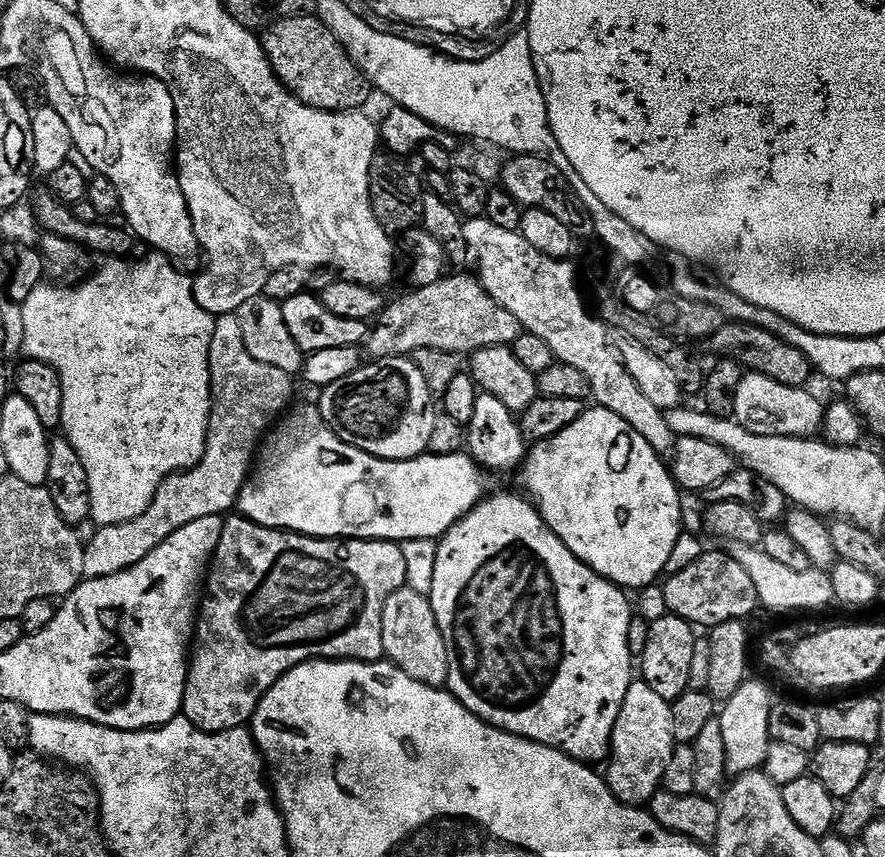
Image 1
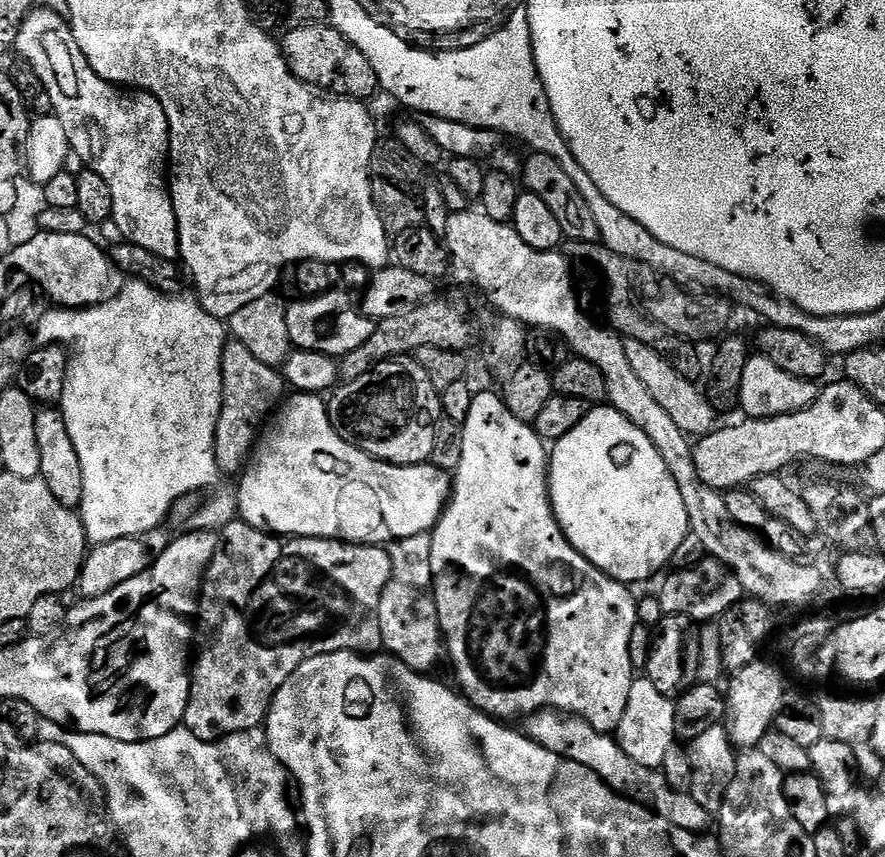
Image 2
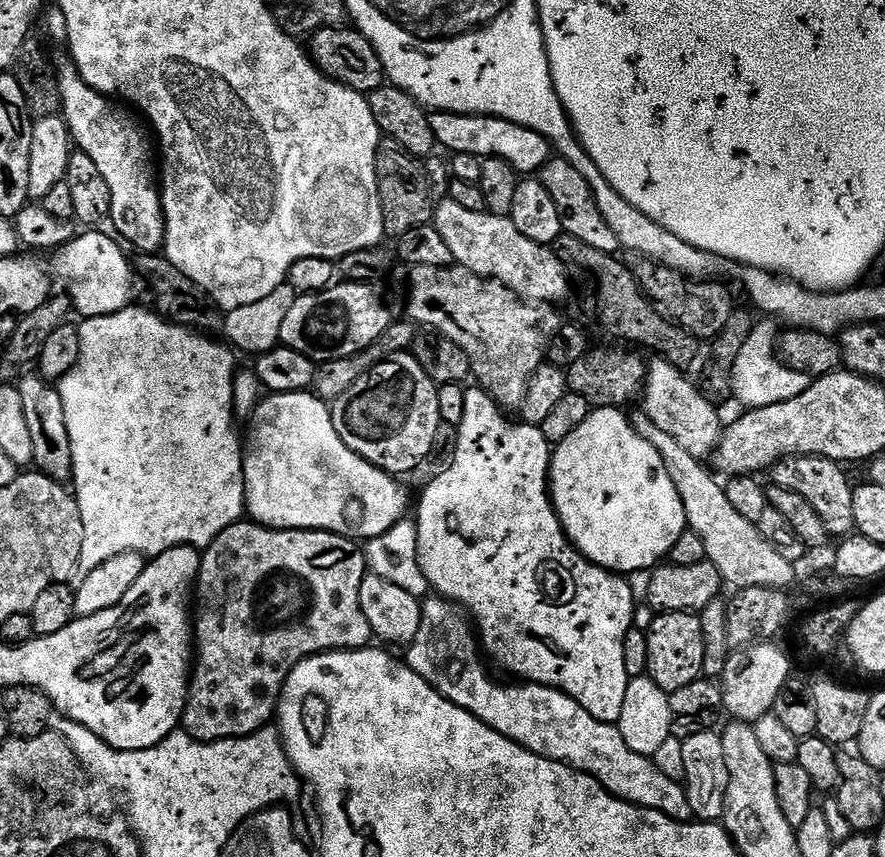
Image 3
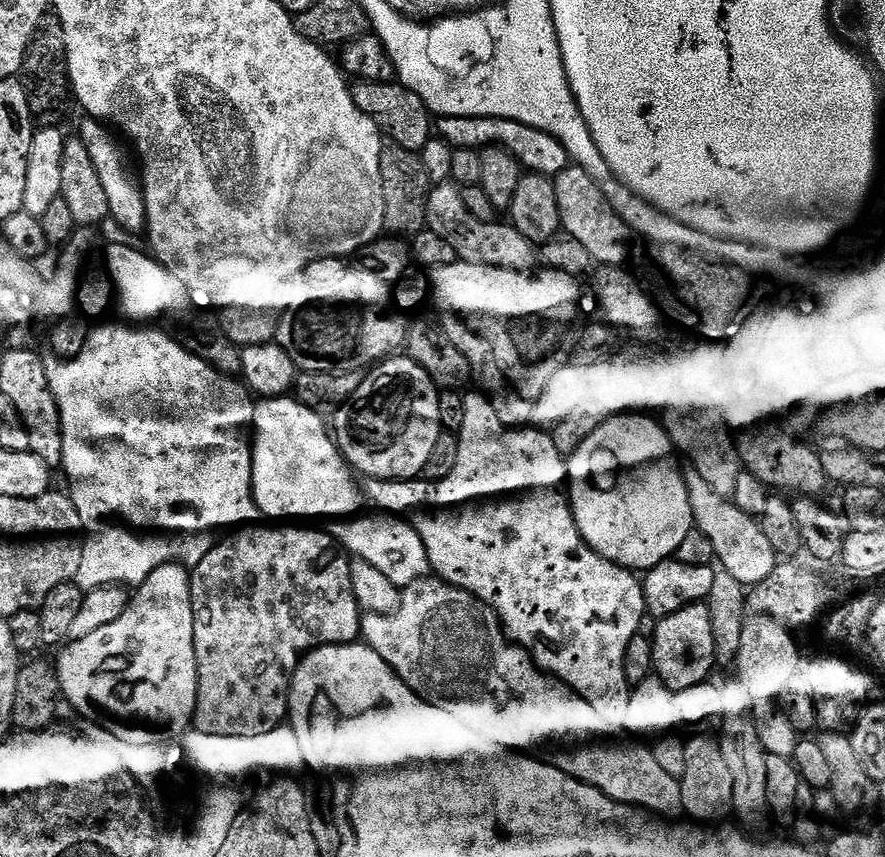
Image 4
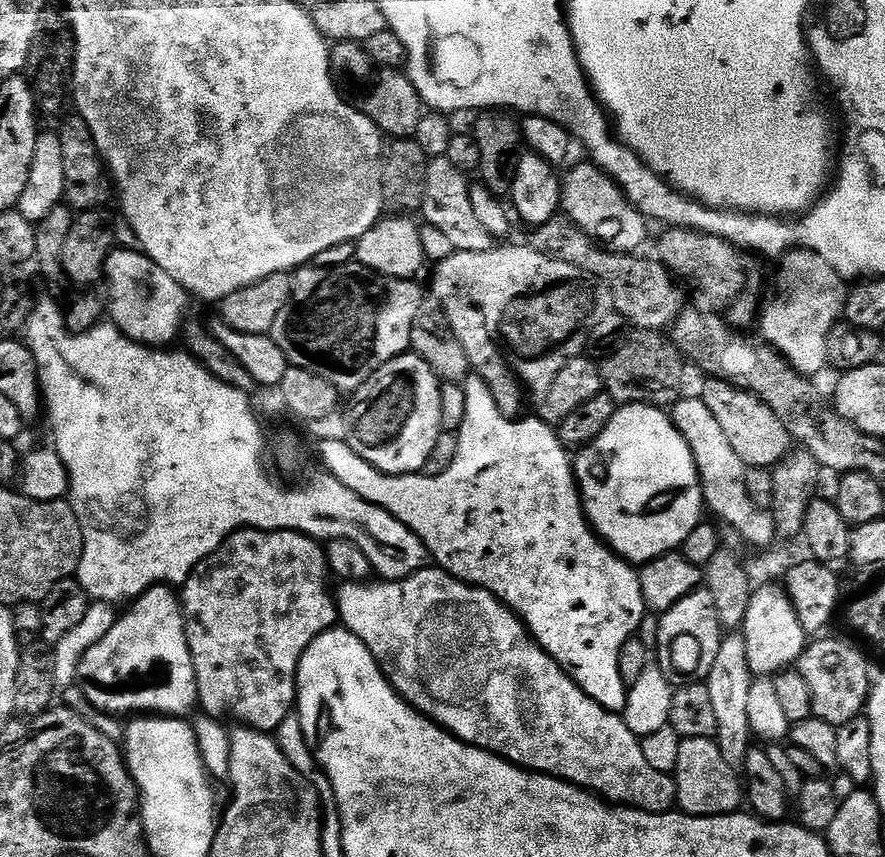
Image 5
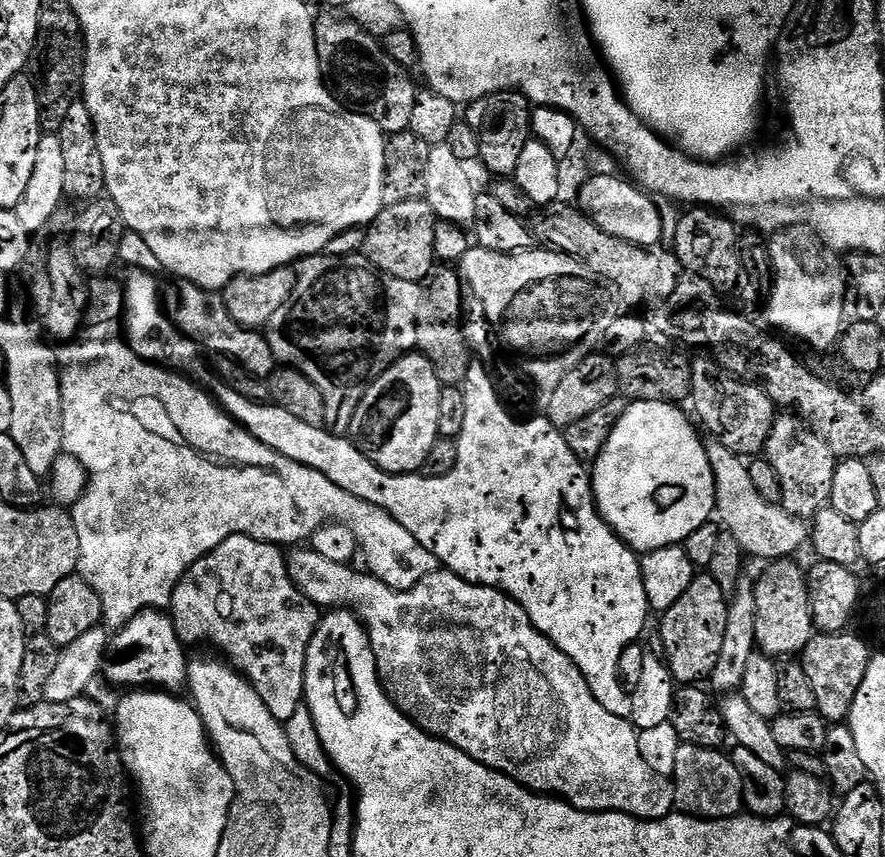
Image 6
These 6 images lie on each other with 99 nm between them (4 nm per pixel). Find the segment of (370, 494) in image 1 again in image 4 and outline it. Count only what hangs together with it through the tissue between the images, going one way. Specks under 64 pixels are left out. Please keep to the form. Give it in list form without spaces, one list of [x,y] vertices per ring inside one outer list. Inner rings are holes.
[[[288,396],[264,398],[259,403],[250,416],[250,428],[256,431],[250,443],[252,498],[257,509],[268,516],[355,517],[361,511],[362,488],[336,447],[325,417]]]

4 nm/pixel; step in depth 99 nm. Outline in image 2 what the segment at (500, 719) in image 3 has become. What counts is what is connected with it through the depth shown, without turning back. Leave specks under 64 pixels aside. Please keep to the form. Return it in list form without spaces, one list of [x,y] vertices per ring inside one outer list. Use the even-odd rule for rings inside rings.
[[[545,710],[532,713],[523,721],[523,724],[523,735],[533,740],[535,744],[562,758],[573,760],[594,770],[594,774],[601,776],[625,800],[635,800],[636,803],[643,804],[657,816],[666,818],[666,822],[697,834],[703,833],[707,829],[704,827],[711,820],[713,823],[713,813],[698,806],[698,802],[694,802],[694,798],[689,793],[674,790],[674,786],[670,786],[670,782],[666,782],[663,771],[638,766],[638,762],[634,762],[634,758],[630,758],[630,754],[626,754],[620,748],[620,742],[615,735],[594,730],[594,726],[590,726],[590,722],[586,722],[580,716]]]

